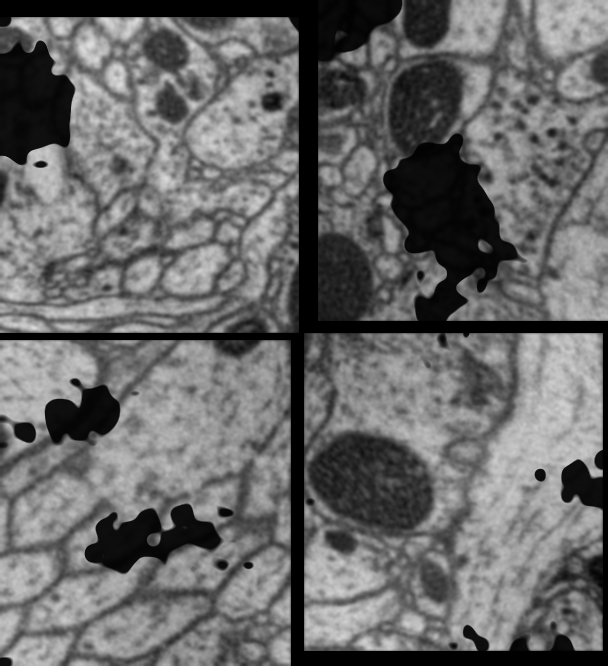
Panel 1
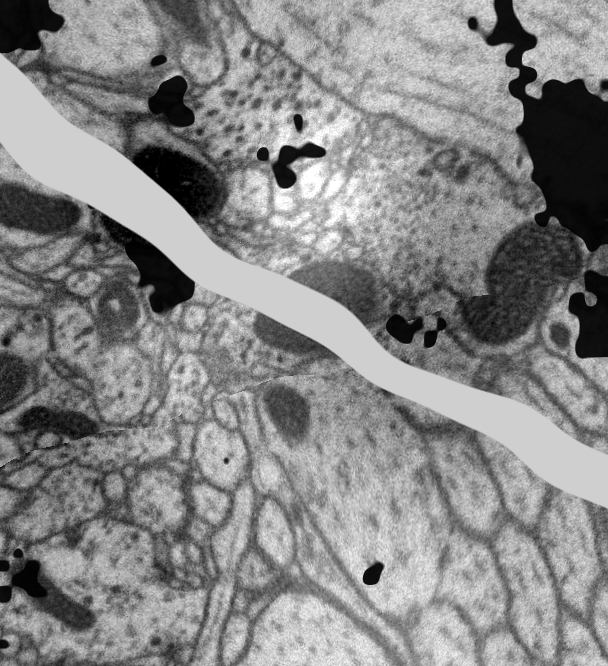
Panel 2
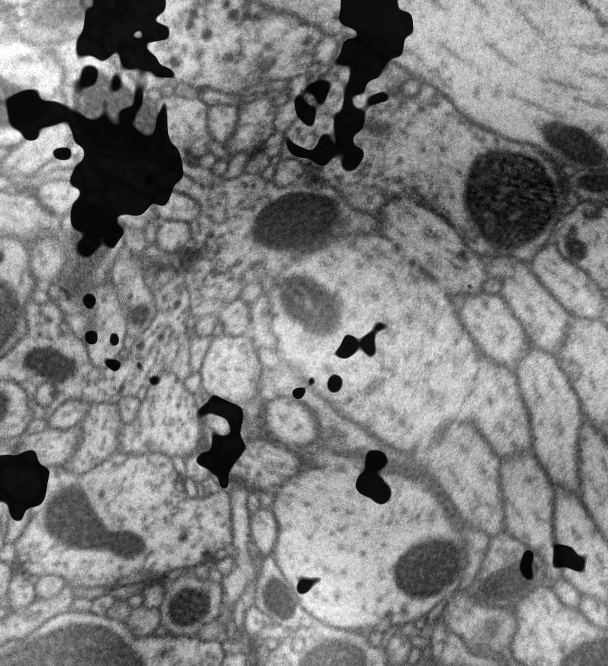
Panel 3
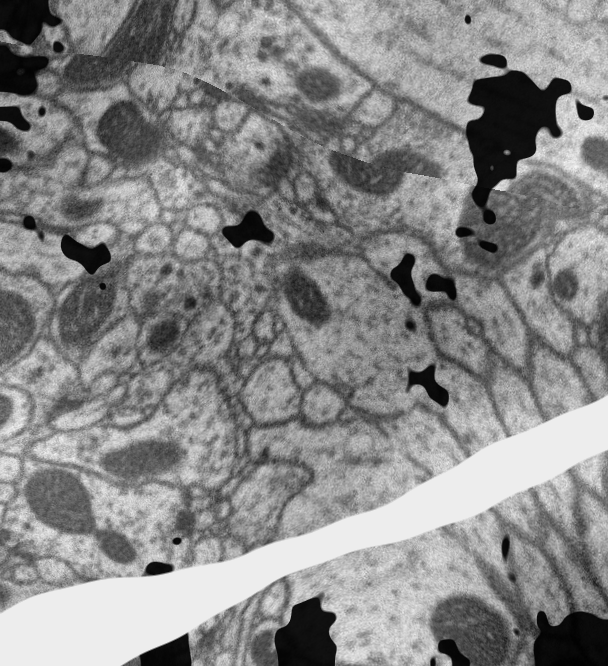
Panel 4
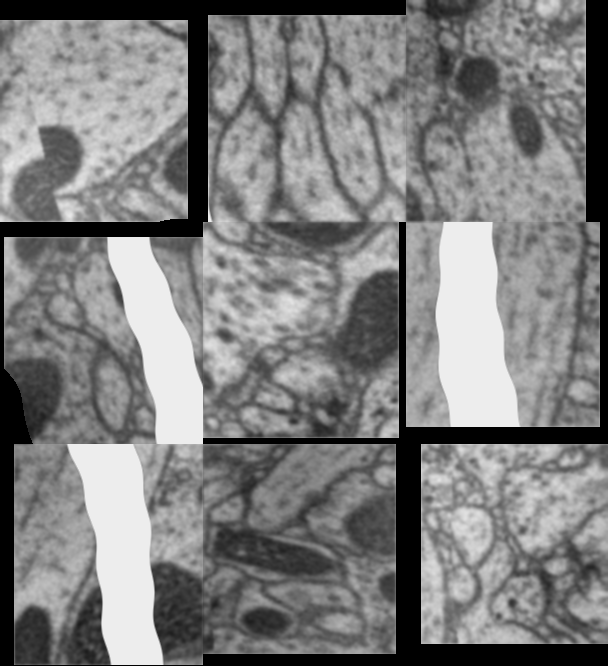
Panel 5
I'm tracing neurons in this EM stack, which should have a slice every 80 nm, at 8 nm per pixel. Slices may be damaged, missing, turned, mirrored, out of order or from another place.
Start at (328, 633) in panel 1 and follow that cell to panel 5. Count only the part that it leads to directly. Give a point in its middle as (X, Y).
(114, 391)

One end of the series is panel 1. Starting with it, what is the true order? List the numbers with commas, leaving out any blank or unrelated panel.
1, 2, 3, 5, 4

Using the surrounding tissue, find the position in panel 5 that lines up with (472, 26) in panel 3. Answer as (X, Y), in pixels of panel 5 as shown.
(25, 498)

